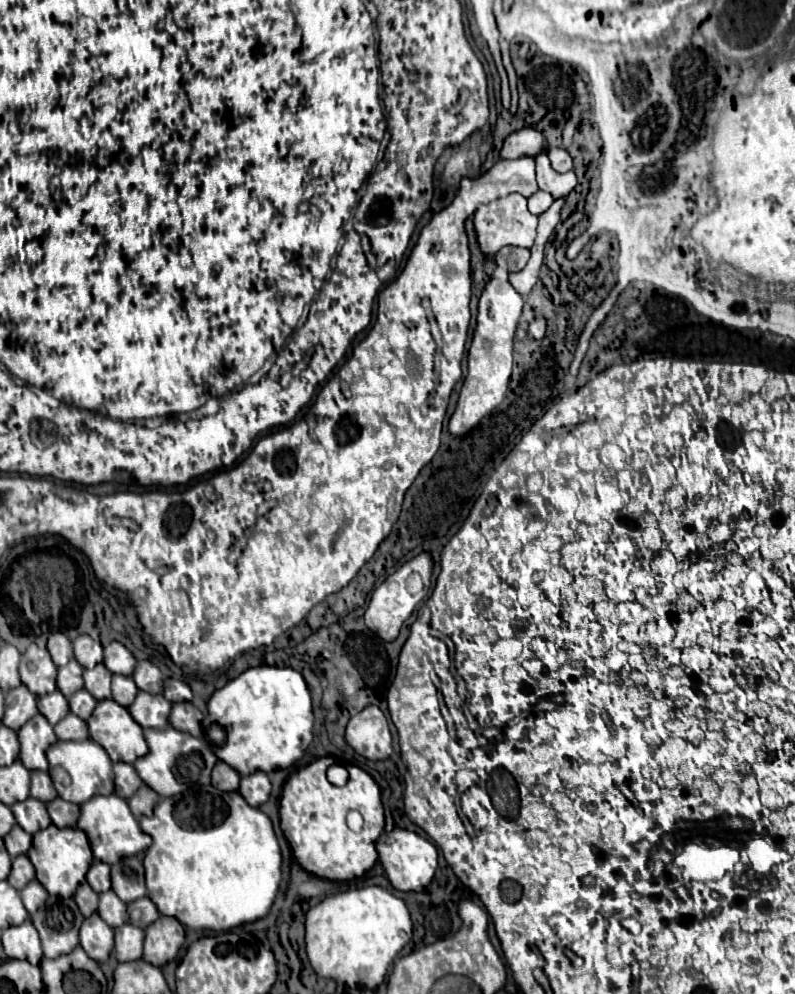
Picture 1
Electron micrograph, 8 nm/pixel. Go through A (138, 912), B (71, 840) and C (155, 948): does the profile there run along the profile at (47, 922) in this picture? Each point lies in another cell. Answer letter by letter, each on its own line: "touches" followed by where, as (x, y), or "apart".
A: apart
B: touches (60, 896)
C: apart

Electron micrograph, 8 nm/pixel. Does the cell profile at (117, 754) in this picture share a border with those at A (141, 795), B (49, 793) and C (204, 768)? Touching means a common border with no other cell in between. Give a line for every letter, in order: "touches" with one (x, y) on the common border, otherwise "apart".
A: apart
B: apart
C: touches (148, 747)

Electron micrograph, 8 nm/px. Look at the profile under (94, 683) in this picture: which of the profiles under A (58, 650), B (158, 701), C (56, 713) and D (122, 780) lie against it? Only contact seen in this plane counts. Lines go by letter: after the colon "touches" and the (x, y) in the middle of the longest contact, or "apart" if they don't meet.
A: apart
B: apart
C: apart
D: apart

